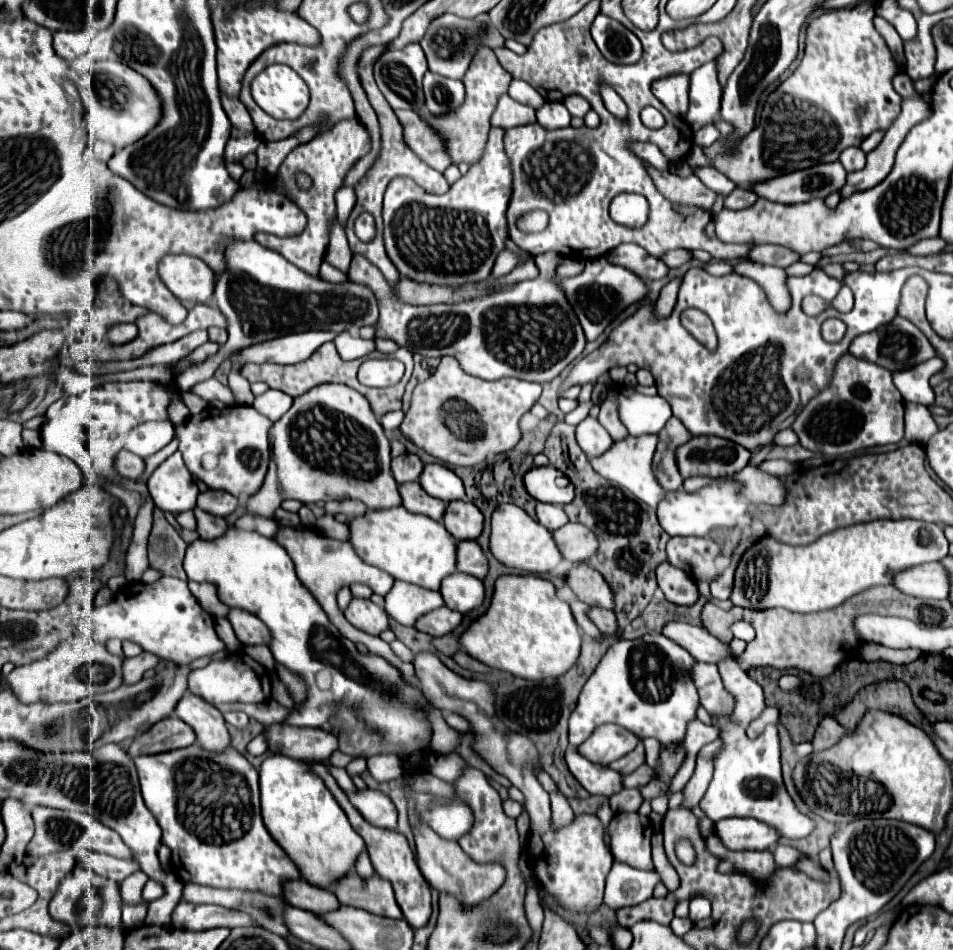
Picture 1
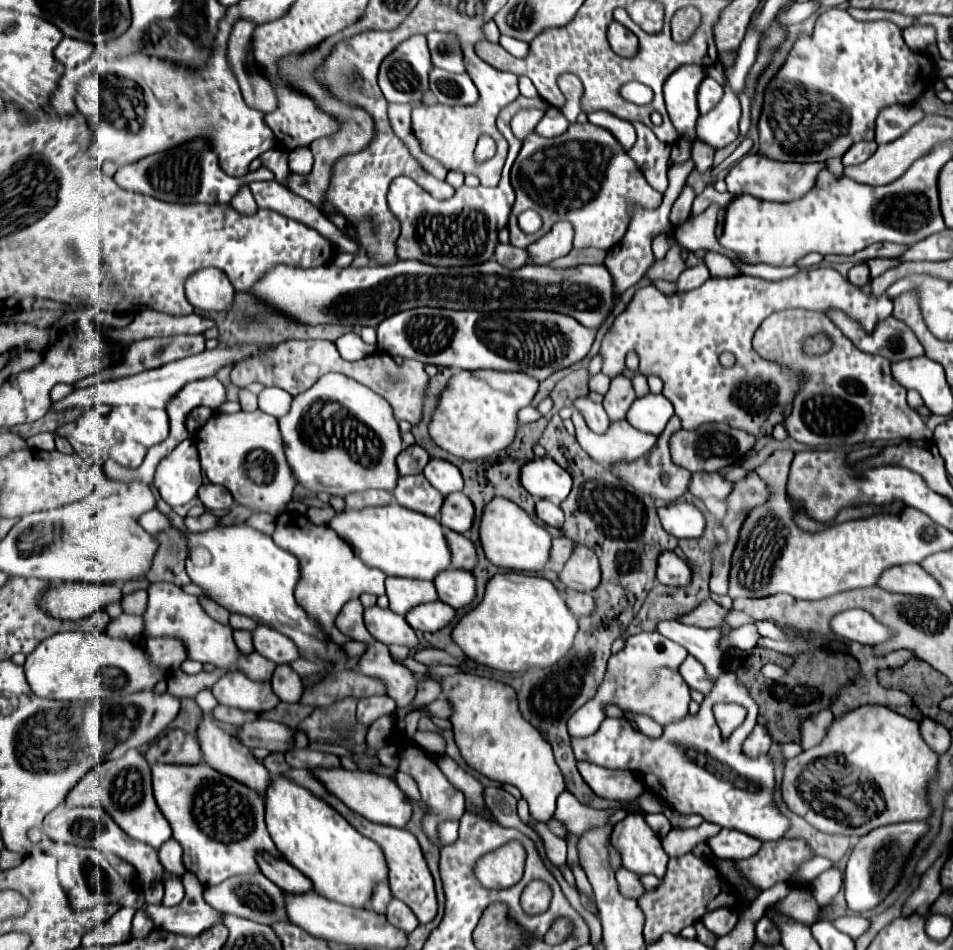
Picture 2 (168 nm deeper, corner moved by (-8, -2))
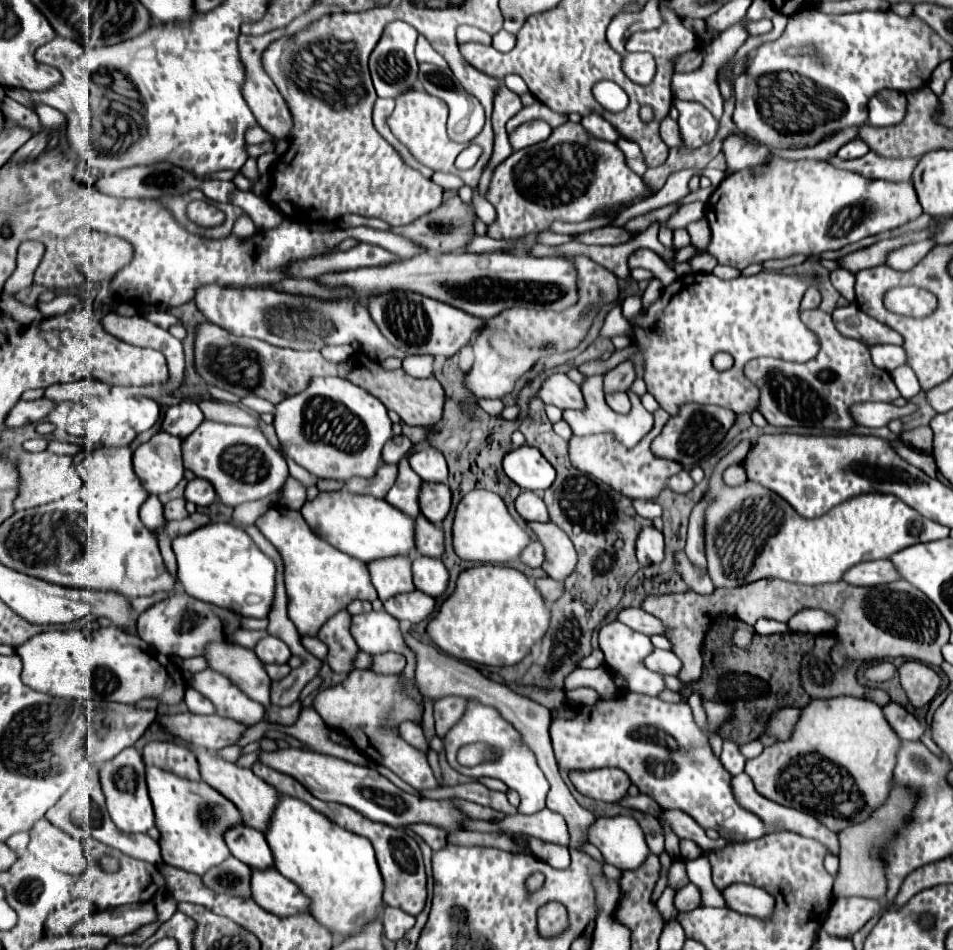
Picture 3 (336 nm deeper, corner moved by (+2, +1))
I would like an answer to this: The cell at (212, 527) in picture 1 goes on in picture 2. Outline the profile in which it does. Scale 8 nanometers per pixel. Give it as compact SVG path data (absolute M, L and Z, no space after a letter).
M205 512L205 514L197 516L197 518L185 516L185 526L187 526L189 532L205 532L205 530L211 530L211 528L217 526L217 522L219 522L219 518L215 514L211 514L211 512Z

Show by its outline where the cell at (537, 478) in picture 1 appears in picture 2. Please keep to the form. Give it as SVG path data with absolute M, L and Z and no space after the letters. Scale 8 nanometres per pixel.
M549 456L533 458L531 462L527 462L521 470L519 480L531 496L545 498L557 504L569 496L573 484L571 476Z

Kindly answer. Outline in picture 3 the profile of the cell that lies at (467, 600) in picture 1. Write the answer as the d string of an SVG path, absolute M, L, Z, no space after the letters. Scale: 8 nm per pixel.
M419 555L413 561L413 581L419 591L431 597L439 597L449 585L449 571L441 559L429 559Z

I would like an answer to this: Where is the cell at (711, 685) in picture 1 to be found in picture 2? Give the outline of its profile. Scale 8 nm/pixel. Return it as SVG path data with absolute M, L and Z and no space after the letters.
M691 656L683 662L683 666L679 668L679 674L683 674L683 680L691 688L695 688L695 690L699 690L703 694L707 694L713 688L713 682L707 678L705 668L695 658L691 658Z

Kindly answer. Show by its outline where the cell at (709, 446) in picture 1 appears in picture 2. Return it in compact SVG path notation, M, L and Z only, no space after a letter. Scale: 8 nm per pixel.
M709 422L707 426L699 426L699 430L677 430L671 440L671 458L675 464L691 470L691 472L717 472L725 466L731 466L739 462L749 448L755 444L755 436L747 434L743 430L735 430L733 426L727 426L723 422Z

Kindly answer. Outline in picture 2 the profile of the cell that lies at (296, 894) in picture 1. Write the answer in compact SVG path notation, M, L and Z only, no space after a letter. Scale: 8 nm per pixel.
M263 854L263 858L259 858L259 870L271 882L275 882L283 892L303 894L303 892L313 890L311 880L283 858L271 858L271 854Z

